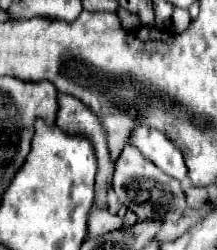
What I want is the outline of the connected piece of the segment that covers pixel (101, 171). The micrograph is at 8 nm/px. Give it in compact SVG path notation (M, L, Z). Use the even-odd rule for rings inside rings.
M60 95L58 97L58 113L56 113L56 125L62 127L66 133L82 133L94 143L96 159L98 159L98 175L96 175L96 197L100 201L106 201L106 185L108 177L114 171L114 165L108 155L106 135L100 121L96 121L94 113L84 107L78 99Z

